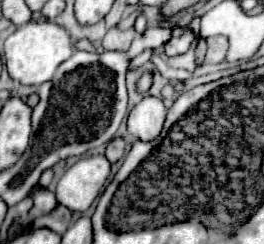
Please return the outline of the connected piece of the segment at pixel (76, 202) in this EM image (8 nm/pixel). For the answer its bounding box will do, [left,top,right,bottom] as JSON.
[56,156,110,212]

